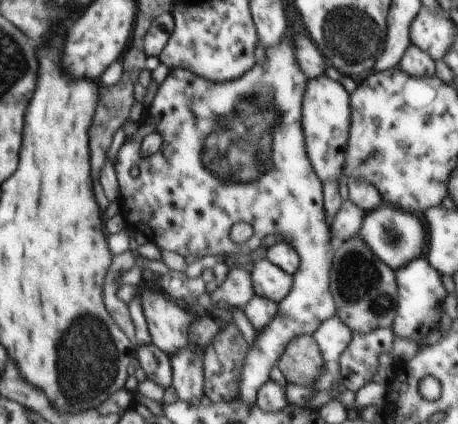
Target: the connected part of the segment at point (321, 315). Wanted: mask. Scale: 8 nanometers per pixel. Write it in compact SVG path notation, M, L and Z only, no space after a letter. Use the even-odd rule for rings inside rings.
M290 26L278 45L266 48L263 61L256 62L253 68L239 78L225 83L212 83L186 68L170 70L164 82L158 86L151 106L145 108L135 137L127 138L114 166L120 188L120 198L117 201L125 208L121 215L125 218L129 216L127 220L135 222L137 231L142 231L160 250L177 252L183 257L196 256L199 259L217 254L251 255L262 246L265 236L279 234L297 251L300 265L294 276L295 283L290 293L278 304L274 320L257 332L255 346L248 348L243 370L239 373L238 396L250 405L256 402L258 390L270 379L271 368L278 362L290 340L299 335L312 335L323 321L336 315L336 304L330 291L330 270L337 245L332 240L334 236L325 221L323 182L315 174L309 160L301 122L307 83L308 76L301 70L296 59L294 31ZM152 132L159 133L164 143L160 151L144 157L141 155L140 144ZM269 158L275 164L269 162L265 164L265 168L275 168L255 182L259 176L257 168L263 160ZM133 166L138 166L140 170L137 178L131 177ZM237 222L247 222L253 226L253 236L243 244L235 243L229 237L231 226Z

